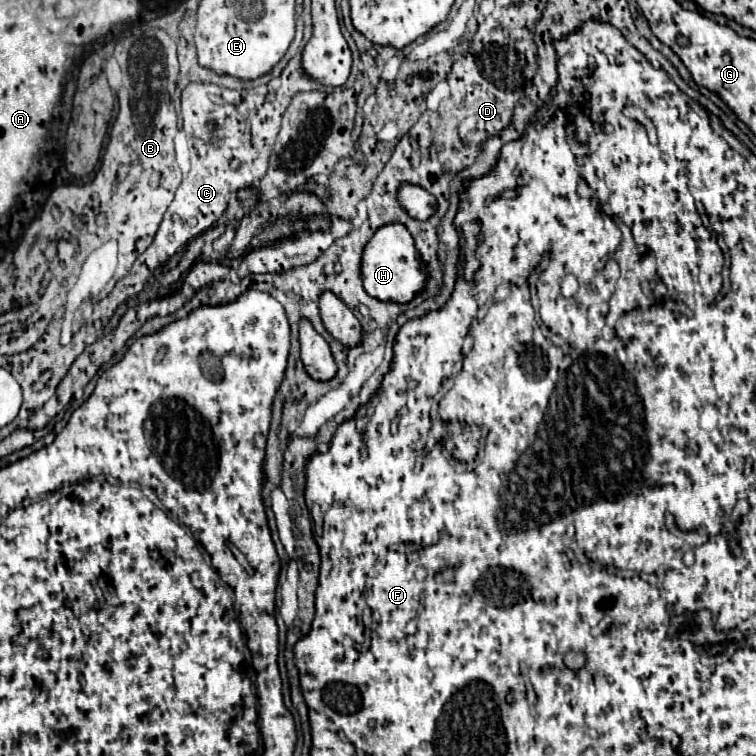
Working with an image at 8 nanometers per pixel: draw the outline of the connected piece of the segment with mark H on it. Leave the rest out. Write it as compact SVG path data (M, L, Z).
M399 222L385 224L371 236L361 256L361 278L365 292L379 300L395 300L405 304L423 290L427 276L421 272L421 262L419 254L415 252L415 242L411 240L411 234L403 224Z

